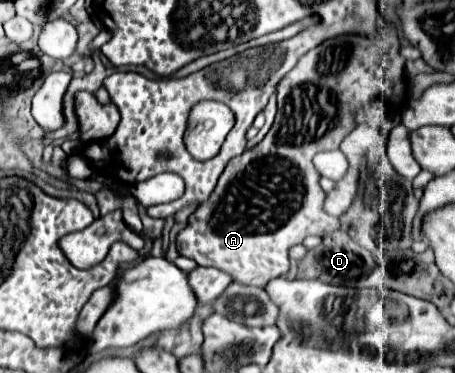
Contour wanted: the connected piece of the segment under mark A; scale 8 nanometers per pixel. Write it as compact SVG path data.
M382 24L380 38L376 38L368 50L362 50L360 44L348 46L348 40L340 36L312 48L278 84L278 114L274 126L258 146L238 156L238 166L226 166L212 198L196 208L188 226L178 234L178 252L196 260L200 266L214 266L228 272L238 284L264 288L270 280L284 276L290 270L288 250L292 246L302 244L310 234L326 238L340 230L340 220L324 210L326 192L320 186L320 174L314 168L312 158L322 150L332 150L342 144L342 140L356 128L354 118L362 104L372 104L382 98L391 104L391 108L401 107L408 97L404 64L406 60L400 56L400 38L392 24Z

